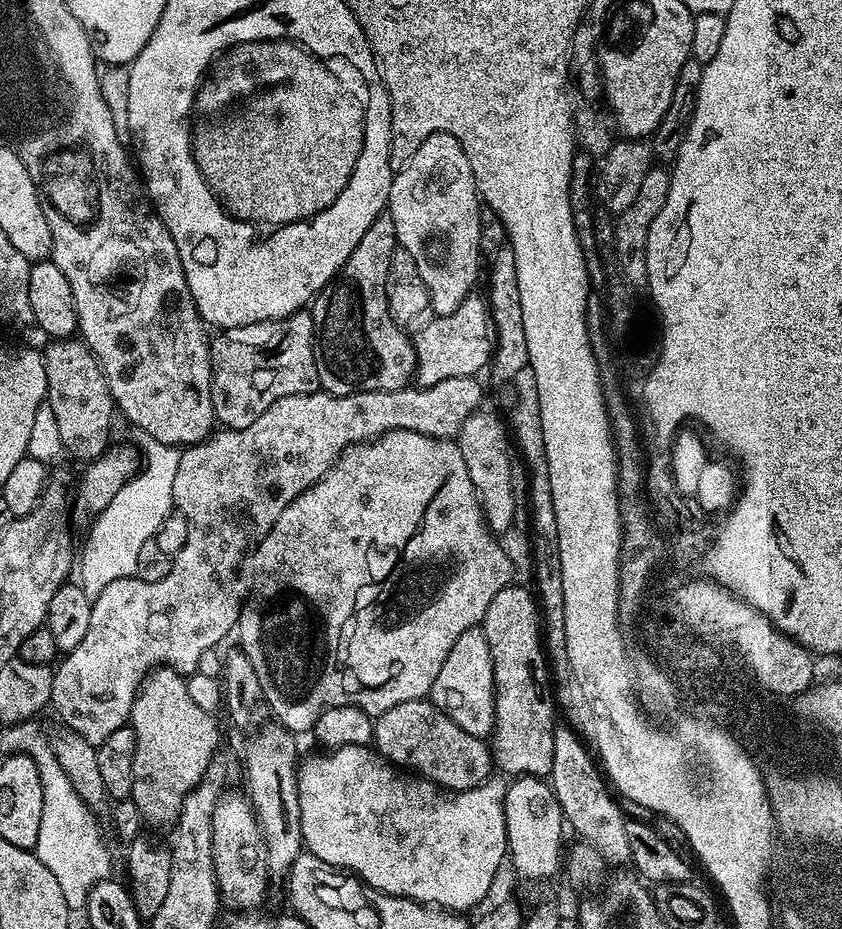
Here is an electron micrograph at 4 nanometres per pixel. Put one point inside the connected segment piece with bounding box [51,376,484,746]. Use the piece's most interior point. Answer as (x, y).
(231, 488)

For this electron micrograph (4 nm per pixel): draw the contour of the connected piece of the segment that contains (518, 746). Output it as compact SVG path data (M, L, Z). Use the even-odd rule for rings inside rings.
M509 586L498 590L498 594L494 594L494 602L490 602L490 606L486 610L482 627L486 634L486 640L490 646L492 654L492 665L494 666L494 682L496 683L496 724L492 727L492 735L490 737L490 747L492 750L492 758L497 769L500 768L504 772L509 772L509 777L519 778L521 776L538 776L547 777L552 770L553 754L554 754L554 736L558 727L558 712L554 707L554 688L550 683L550 660L546 655L545 645L542 643L542 616L538 611L538 600L531 591L528 592L524 588L516 588L517 586Z

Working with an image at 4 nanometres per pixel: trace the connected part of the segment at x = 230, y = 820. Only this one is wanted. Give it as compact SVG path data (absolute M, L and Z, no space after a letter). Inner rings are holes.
M221 795L212 815L212 845L214 846L214 870L220 898L232 910L256 910L270 891L266 842L263 830L252 809L247 795Z

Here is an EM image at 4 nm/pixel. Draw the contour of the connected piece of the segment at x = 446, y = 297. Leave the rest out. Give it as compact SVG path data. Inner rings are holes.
M436 132L430 138L426 138L426 142L422 142L422 146L418 146L418 150L414 150L414 154L406 161L403 168L399 169L393 175L392 185L390 186L390 194L388 195L387 215L394 218L394 230L396 231L396 243L399 247L404 248L407 253L414 258L414 266L416 267L416 275L420 283L426 286L428 291L428 302L431 311L436 316L446 316L454 314L454 310L458 310L458 306L473 291L472 283L476 280L476 275L481 275L482 264L480 268L480 208L482 212L482 201L480 193L476 190L474 182L474 174L470 170L470 162L466 158L466 154L462 150L462 146L458 142L458 138L454 138L449 132Z

